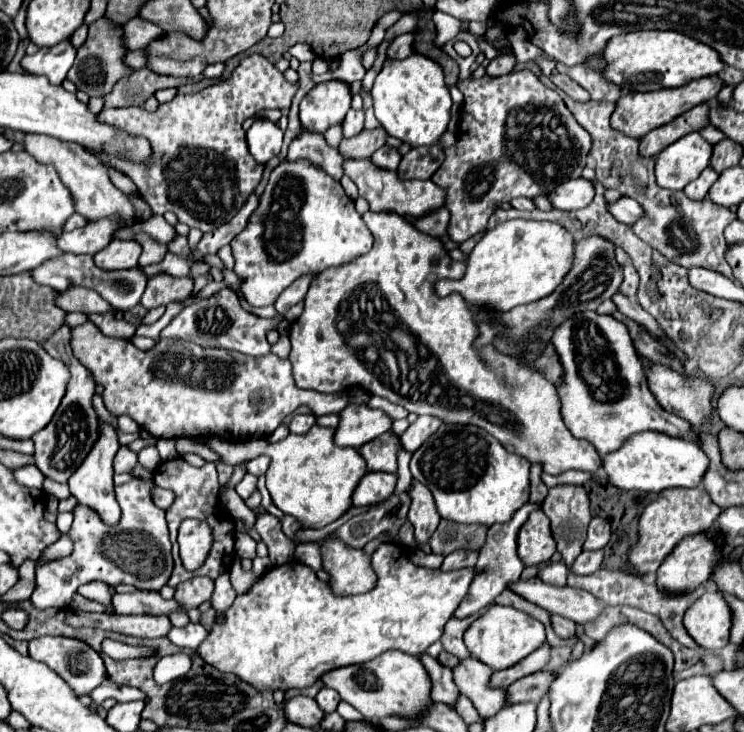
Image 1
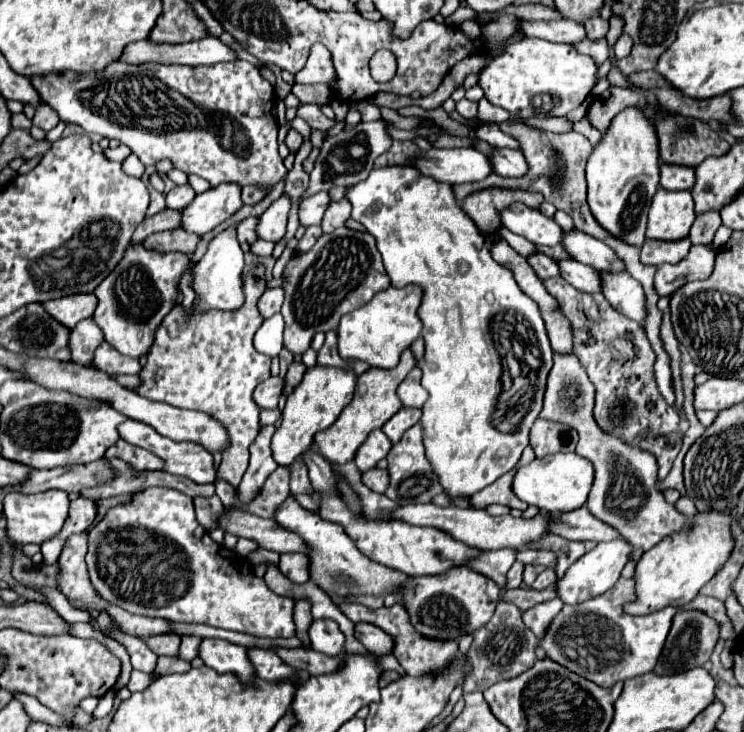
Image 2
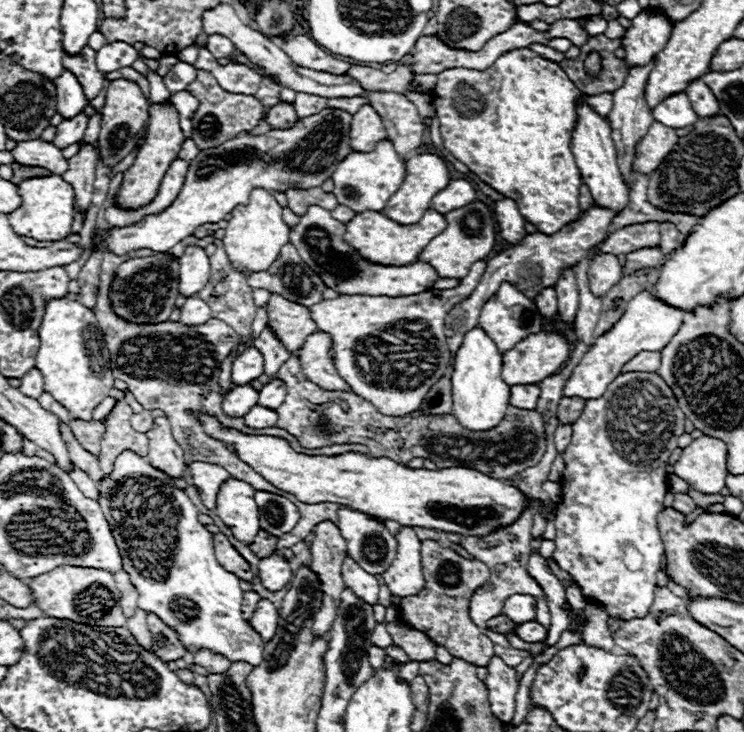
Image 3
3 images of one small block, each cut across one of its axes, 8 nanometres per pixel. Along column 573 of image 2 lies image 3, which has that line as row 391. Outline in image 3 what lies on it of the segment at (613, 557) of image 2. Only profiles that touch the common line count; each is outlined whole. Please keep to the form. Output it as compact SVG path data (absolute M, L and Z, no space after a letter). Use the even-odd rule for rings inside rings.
M642 290L630 300L628 310L624 312L622 320L618 320L618 324L614 324L614 328L608 334L600 336L594 342L594 348L590 348L584 354L582 362L574 368L570 380L566 382L564 396L578 396L586 400L600 398L606 392L608 384L614 380L614 376L620 374L622 366L630 358L634 358L642 350L660 352L672 340L672 336L680 330L682 318L684 318L684 310L664 304L650 290Z

